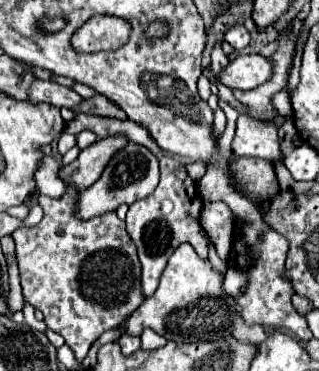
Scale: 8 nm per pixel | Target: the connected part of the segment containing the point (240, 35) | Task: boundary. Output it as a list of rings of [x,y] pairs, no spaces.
[[[235,25],[235,27],[231,27],[231,29],[225,31],[223,39],[225,39],[233,49],[241,51],[241,49],[245,49],[245,47],[249,45],[249,31],[247,31],[243,25]]]

